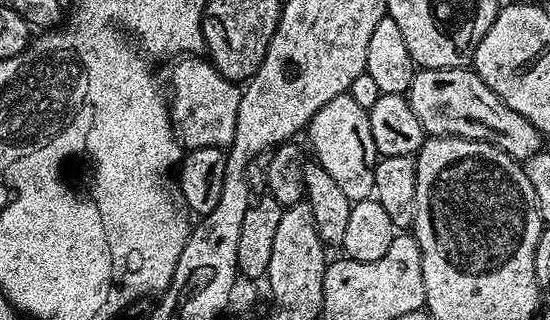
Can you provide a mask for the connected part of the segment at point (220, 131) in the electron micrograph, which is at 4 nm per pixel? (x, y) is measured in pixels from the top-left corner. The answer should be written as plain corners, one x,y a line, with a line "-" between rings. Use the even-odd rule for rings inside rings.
184,56
173,62
176,63
173,64
172,75
168,78
169,84
172,85
172,94
170,90
170,113
172,129
176,131
176,137
180,139
181,147
197,150
198,148
214,148
215,146
227,148
231,146
238,124
241,87
233,79
225,78
224,75
219,74
207,57

